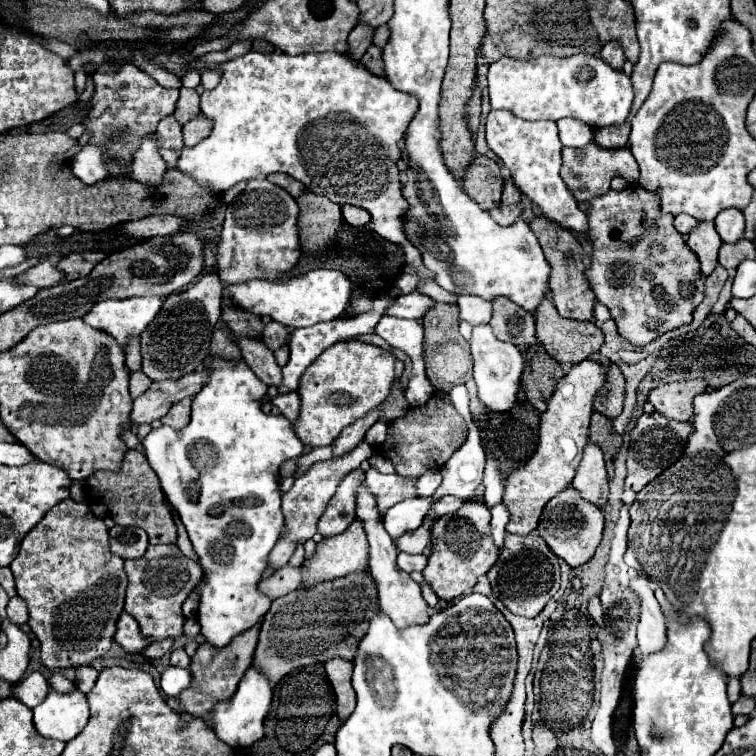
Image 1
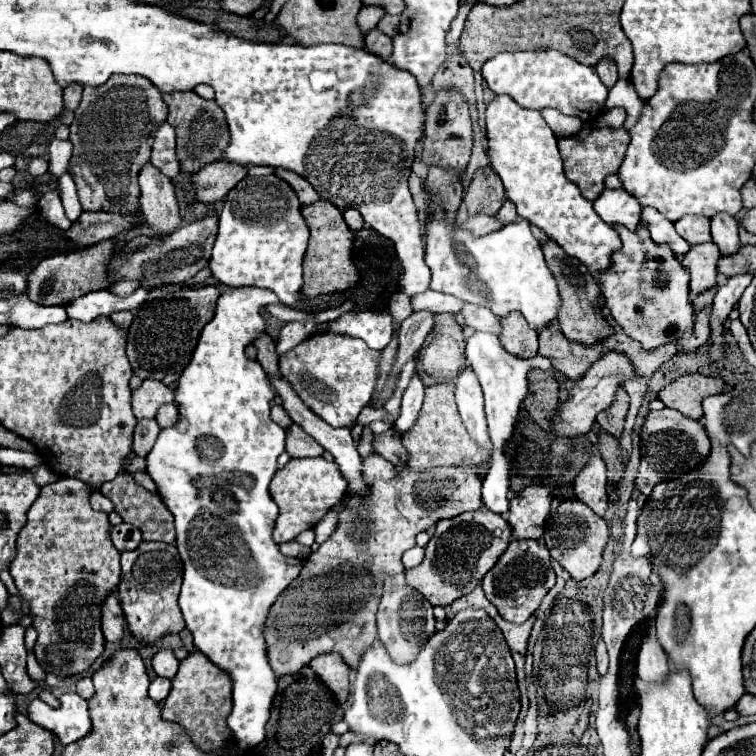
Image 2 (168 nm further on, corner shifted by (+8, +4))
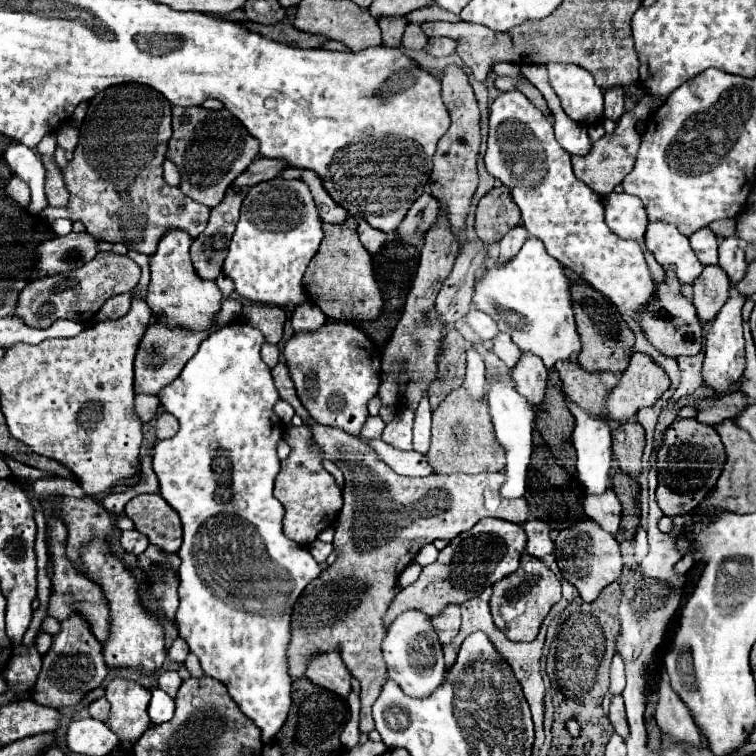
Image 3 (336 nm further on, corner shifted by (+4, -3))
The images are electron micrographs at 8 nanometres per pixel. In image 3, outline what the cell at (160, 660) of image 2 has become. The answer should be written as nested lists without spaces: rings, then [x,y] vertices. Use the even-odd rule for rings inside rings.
[[[175,671],[161,673],[161,677],[159,677],[159,689],[163,689],[167,695],[175,697],[177,691],[179,691],[179,687],[181,687],[181,677]]]

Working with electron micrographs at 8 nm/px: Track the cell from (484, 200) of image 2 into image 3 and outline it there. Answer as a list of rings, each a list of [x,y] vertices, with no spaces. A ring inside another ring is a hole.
[[[495,187],[491,189],[477,205],[475,215],[475,231],[481,241],[485,243],[497,243],[507,235],[511,227],[521,225],[521,213],[519,207],[511,199],[509,187]]]

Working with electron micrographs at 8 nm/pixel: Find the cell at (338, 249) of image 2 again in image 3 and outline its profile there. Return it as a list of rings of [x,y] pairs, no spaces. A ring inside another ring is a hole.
[[[349,217],[343,225],[323,225],[325,237],[311,259],[303,285],[309,299],[331,319],[357,319],[357,321],[373,321],[381,315],[383,295],[379,285],[375,283],[373,261],[367,249],[357,235],[357,219]]]

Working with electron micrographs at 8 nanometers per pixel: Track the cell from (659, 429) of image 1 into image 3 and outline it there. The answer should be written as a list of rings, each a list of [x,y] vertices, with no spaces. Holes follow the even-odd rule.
[[[677,419],[665,431],[665,443],[659,449],[657,461],[659,461],[657,465],[659,475],[663,475],[659,477],[657,503],[665,515],[675,517],[695,509],[709,495],[711,487],[715,487],[723,471],[725,449],[717,431],[711,425],[703,425],[697,419]]]

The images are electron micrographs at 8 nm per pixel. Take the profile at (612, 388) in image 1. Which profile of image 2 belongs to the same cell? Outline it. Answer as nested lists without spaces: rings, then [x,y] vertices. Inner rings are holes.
[[[619,386],[619,392],[615,394],[615,404],[611,404],[611,408],[605,408],[603,412],[599,412],[599,416],[595,418],[595,422],[609,434],[613,436],[621,436],[623,430],[623,422],[625,422],[625,414],[629,408],[629,396],[623,390],[623,386]]]

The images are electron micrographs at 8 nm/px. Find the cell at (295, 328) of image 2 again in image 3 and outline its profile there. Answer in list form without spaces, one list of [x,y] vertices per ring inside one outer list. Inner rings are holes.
[[[305,301],[299,307],[295,307],[291,317],[291,325],[295,331],[315,331],[325,321],[327,317],[323,315],[323,311],[319,311],[319,307],[315,307],[311,301]]]

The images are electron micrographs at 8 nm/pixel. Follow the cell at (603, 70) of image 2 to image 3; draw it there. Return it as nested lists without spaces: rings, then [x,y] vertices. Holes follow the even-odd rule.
[[[613,87],[605,91],[605,119],[619,123],[625,113],[625,91],[621,87]]]

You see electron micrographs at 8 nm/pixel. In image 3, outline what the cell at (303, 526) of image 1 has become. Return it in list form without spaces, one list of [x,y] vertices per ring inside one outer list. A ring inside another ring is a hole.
[[[287,425],[283,439],[289,443],[291,453],[281,461],[281,471],[275,477],[275,497],[285,507],[285,535],[301,545],[309,545],[323,529],[335,523],[335,517],[339,515],[343,505],[343,497],[333,475],[323,469],[319,451],[315,451],[311,445],[311,429],[307,425]]]

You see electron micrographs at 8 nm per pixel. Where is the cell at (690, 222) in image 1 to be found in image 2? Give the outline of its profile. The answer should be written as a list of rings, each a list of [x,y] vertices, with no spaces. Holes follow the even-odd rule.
[[[683,216],[681,220],[675,222],[675,230],[689,244],[701,244],[701,242],[709,242],[711,240],[707,224],[709,222],[707,222],[705,216]]]

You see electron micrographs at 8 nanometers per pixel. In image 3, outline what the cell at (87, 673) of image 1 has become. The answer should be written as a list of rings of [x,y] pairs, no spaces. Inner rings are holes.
[[[105,697],[93,701],[93,703],[89,705],[89,715],[91,715],[93,719],[107,721],[107,719],[109,719],[109,701],[107,701]]]

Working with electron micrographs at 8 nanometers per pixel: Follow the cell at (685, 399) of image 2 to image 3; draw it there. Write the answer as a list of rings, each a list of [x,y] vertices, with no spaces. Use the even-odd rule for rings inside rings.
[[[733,391],[717,399],[703,399],[697,405],[699,405],[697,421],[705,425],[719,425],[725,419],[735,419],[735,415],[739,415],[739,411],[747,407],[747,399],[743,391]]]

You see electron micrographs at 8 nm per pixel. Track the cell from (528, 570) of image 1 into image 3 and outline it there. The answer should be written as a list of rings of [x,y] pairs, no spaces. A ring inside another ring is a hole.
[[[523,553],[521,567],[509,577],[497,581],[493,585],[491,597],[491,615],[499,631],[507,635],[511,641],[533,641],[539,635],[541,623],[551,611],[551,607],[561,599],[561,583],[551,569],[543,565],[543,561]]]

